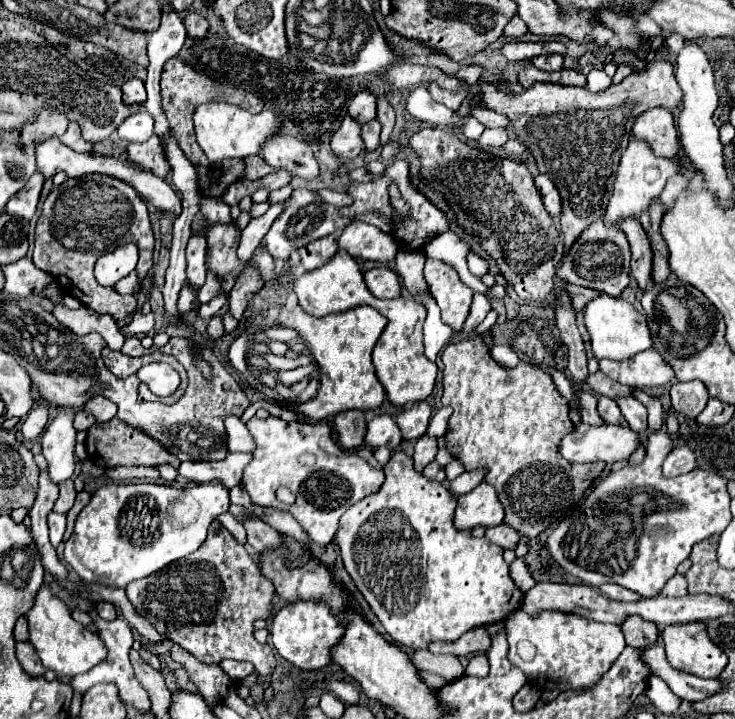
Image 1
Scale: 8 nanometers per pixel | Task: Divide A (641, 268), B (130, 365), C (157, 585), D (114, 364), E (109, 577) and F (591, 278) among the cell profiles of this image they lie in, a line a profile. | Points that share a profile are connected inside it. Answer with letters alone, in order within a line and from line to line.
A
B D
C
E
F

